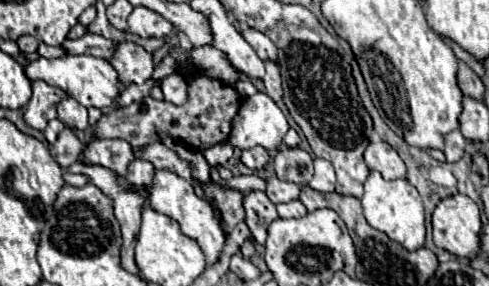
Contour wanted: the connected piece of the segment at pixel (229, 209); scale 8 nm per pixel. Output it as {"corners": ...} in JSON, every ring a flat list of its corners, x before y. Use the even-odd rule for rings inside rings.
{"corners":[[216,183,202,185,202,189,206,191,206,199,220,209,222,221,224,221,224,231,232,231,244,219,242,193,234,191,234,189,222,189]]}

